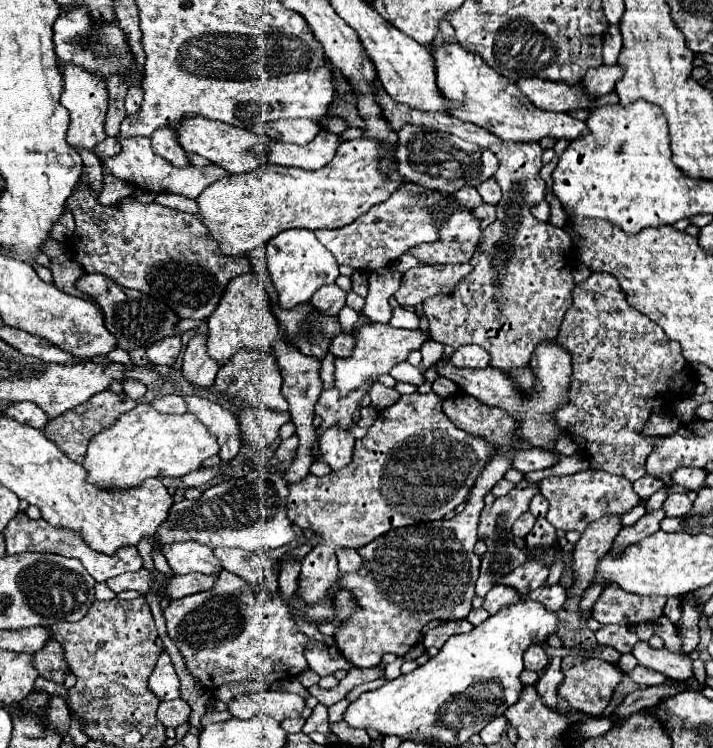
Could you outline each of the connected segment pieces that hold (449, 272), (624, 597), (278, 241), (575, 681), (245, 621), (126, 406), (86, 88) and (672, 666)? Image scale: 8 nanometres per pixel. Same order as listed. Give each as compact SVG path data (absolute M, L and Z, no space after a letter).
M471 264L449 266L415 266L403 274L399 290L393 298L401 306L419 306L427 298L439 294L451 294L461 278L473 270Z
M609 584L593 606L593 618L601 624L623 624L635 628L641 622L655 622L663 616L667 598L649 598Z
M291 228L277 234L267 244L267 270L277 290L277 306L283 310L293 310L297 304L309 302L311 296L325 284L333 284L339 276L339 264L335 256L315 238L311 230Z
M565 656L563 674L565 674L565 680L559 684L559 694L563 698L567 698L567 702L573 710L579 710L585 714L595 714L595 716L603 714L615 686L621 680L621 672L617 670L615 664L609 664L599 658L583 658L583 656Z
M221 570L213 590L173 600L163 610L163 616L167 620L167 634L177 642L187 672L203 688L217 690L223 684L249 680L271 684L283 678L295 678L309 670L305 646L311 642L311 638L297 628L293 612L303 612L305 620L315 626L319 626L323 620L333 620L333 600L339 590L339 584L333 584L325 598L317 604L307 604L299 594L293 594L293 598L287 602L281 590L271 598L263 598L237 574Z
M105 390L105 392L99 392L95 394L93 398L89 398L89 402L73 408L73 410L67 410L65 414L61 414L61 418L55 418L53 422L47 422L45 426L45 436L55 442L59 446L59 450L69 456L73 462L81 464L85 458L85 450L87 450L87 442L89 438L93 438L97 432L109 428L121 414L133 410L137 406L135 400L131 400L129 396L125 394L115 394L111 390Z
M68 64L63 70L63 92L61 92L61 106L65 106L71 114L69 124L69 146L83 148L95 152L95 146L107 138L105 134L105 114L107 114L107 88L101 78L93 78L89 72L81 70L79 66Z
M637 642L631 650L631 654L637 658L637 662L645 668L657 670L673 680L687 680L693 678L691 670L691 658L687 654L673 654L669 650L655 650L647 642Z

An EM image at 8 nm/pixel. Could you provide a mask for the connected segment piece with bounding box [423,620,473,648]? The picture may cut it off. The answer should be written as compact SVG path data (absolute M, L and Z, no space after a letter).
M451 620L451 622L445 622L445 624L439 624L431 630L427 630L425 638L423 638L423 644L425 648L441 648L449 636L453 634L459 634L459 632L469 632L473 626L467 622L467 620Z

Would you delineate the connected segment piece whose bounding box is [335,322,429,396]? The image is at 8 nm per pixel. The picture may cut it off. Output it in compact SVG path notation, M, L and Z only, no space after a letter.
M361 324L355 332L355 348L349 358L335 358L335 388L339 390L341 396L347 396L355 392L361 384L375 384L379 376L387 374L395 364L407 360L407 354L411 350L419 350L421 344L429 336L423 334L419 328L417 330L403 330L403 328L393 328L389 324Z

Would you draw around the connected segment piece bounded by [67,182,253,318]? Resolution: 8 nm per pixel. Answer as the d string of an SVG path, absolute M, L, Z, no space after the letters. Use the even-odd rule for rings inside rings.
M81 182L67 208L71 208L77 224L69 248L85 272L105 274L125 288L161 298L181 318L209 318L227 284L235 276L253 272L249 258L221 256L217 242L193 214L159 204L139 204L129 198L115 206L101 206Z

